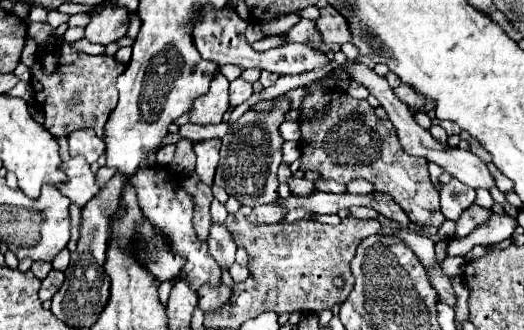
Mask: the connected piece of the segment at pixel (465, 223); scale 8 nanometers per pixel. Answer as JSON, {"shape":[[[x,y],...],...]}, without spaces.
{"shape":[[[471,204],[463,214],[461,218],[457,220],[457,230],[453,234],[453,238],[463,238],[467,236],[469,232],[473,232],[477,226],[481,226],[487,216],[491,216],[491,210],[485,210],[485,208],[479,208],[477,204]]]}

